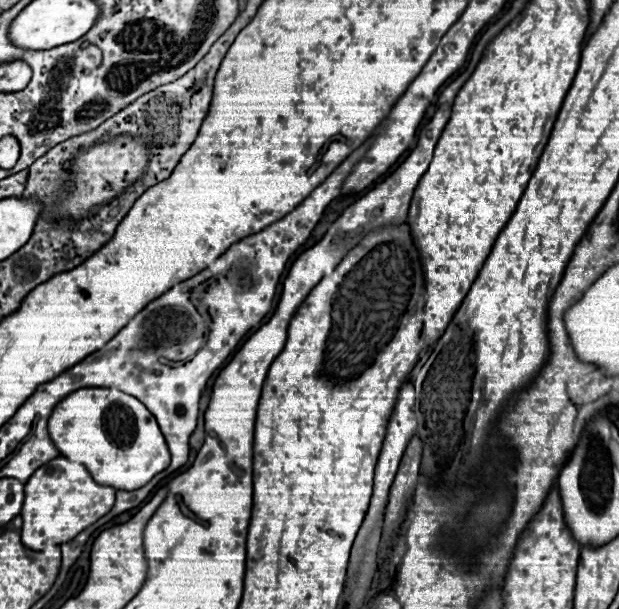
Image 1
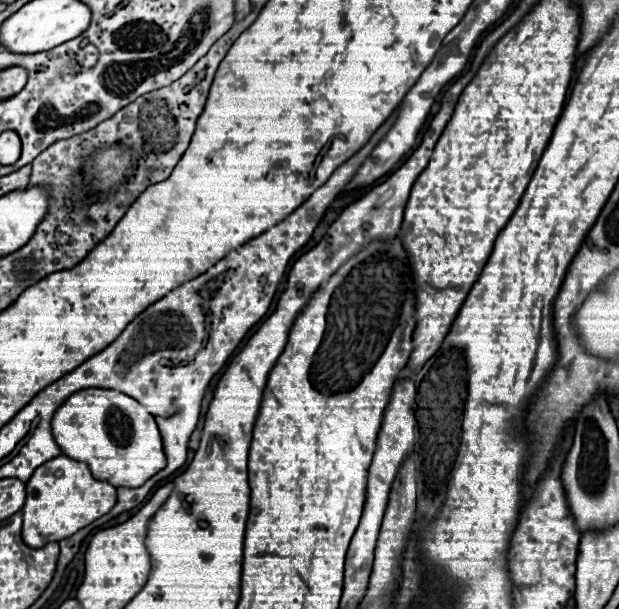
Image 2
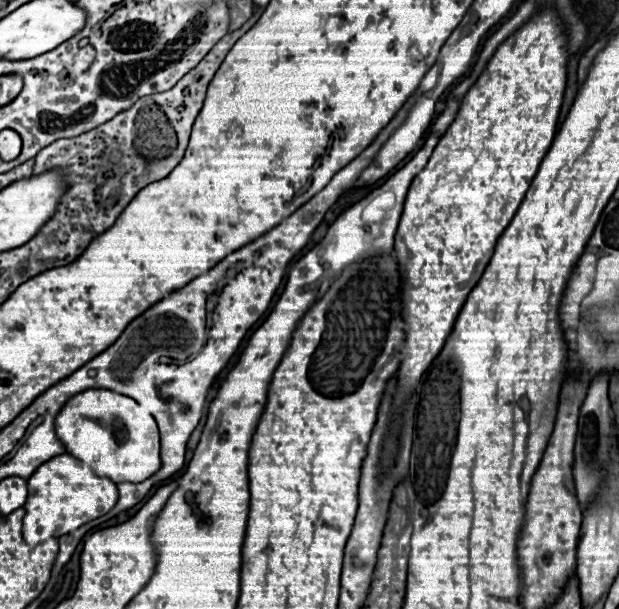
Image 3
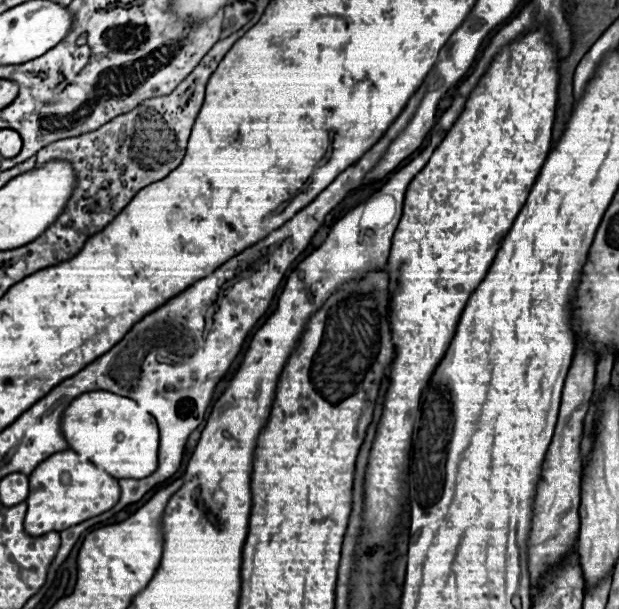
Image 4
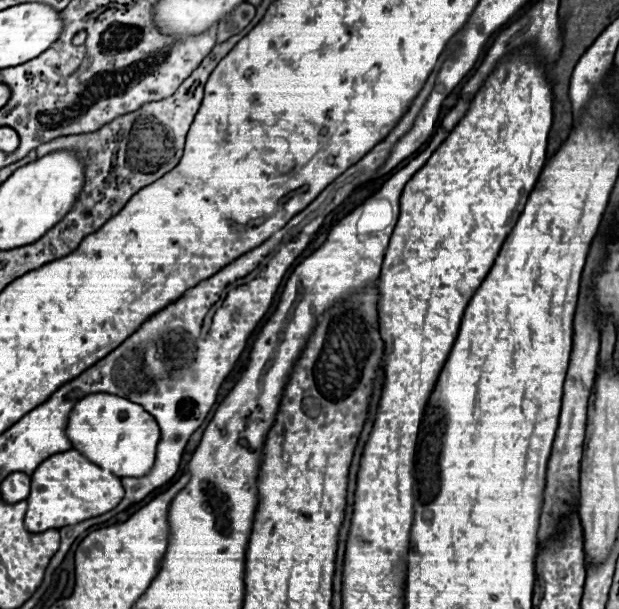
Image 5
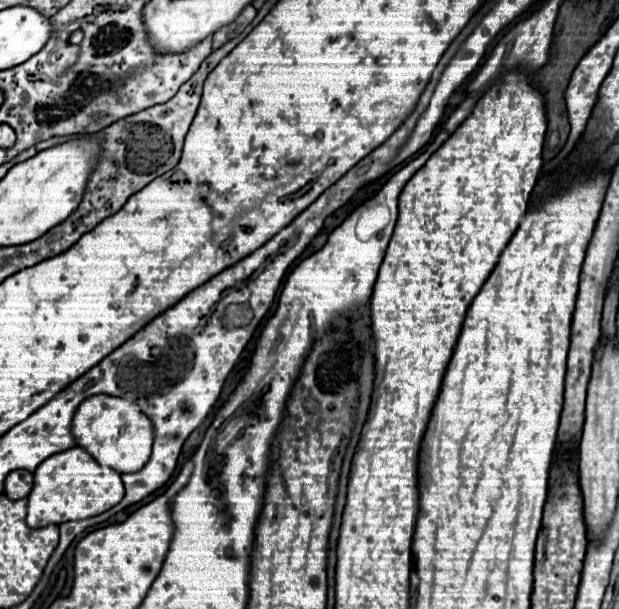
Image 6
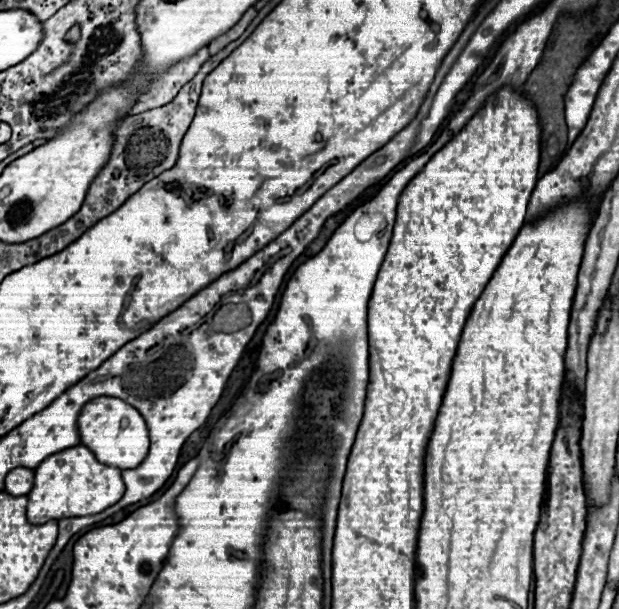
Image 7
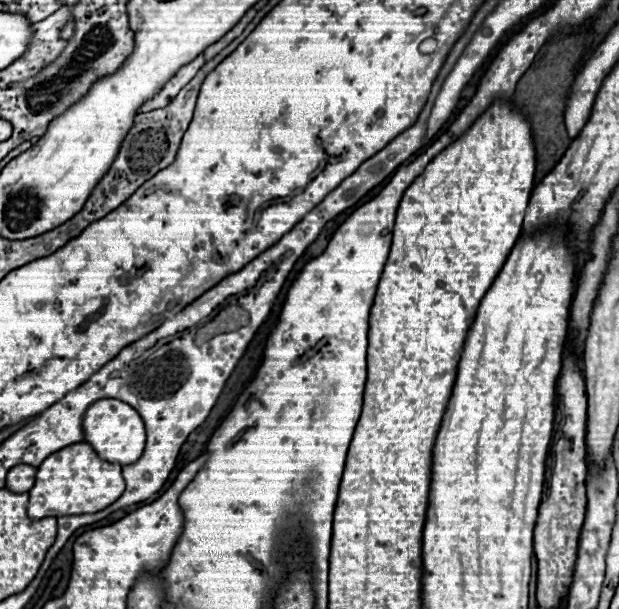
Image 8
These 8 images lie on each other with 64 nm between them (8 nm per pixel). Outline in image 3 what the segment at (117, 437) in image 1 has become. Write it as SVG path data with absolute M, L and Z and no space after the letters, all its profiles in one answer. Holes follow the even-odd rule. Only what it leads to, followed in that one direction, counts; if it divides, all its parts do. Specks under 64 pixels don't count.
M86 390L72 396L56 418L56 434L64 444L66 452L72 452L78 460L92 464L100 476L112 476L116 484L120 482L140 482L152 476L160 466L160 438L156 420L134 400L112 390Z

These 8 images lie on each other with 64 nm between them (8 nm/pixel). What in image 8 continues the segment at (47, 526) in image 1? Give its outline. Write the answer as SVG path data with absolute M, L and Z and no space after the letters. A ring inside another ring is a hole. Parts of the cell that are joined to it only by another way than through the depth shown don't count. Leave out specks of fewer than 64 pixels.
M88 442L66 446L48 456L36 474L36 484L30 490L28 514L34 520L64 514L89 514L104 510L114 504L124 492L122 466L102 460Z

